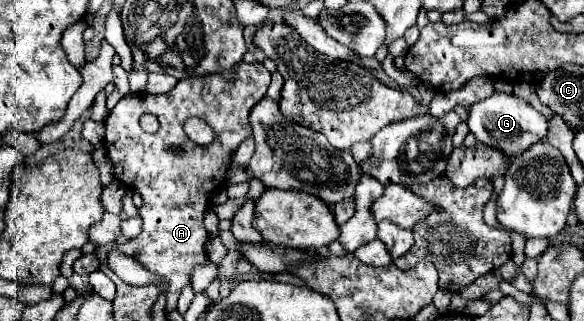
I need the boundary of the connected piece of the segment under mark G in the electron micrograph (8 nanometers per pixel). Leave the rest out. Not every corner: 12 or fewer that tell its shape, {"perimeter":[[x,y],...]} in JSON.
{"perimeter":[[493,93],[471,105],[479,143],[513,157],[547,137],[527,101]]}

